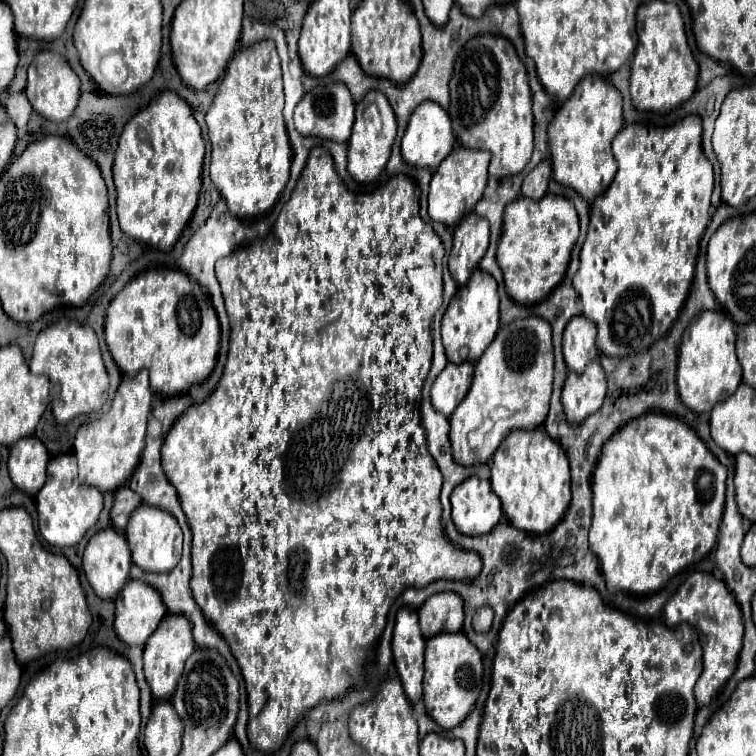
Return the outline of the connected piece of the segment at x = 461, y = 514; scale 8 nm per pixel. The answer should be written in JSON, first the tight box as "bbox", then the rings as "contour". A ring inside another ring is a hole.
{"bbox":[452,475,502,535],"contour":[[[472,475],[452,491],[452,521],[464,535],[484,535],[502,517],[502,505],[490,481]]]}

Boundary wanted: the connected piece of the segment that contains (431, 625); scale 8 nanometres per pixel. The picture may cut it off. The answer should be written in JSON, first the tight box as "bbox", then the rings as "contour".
{"bbox":[418,593,464,639],"contour":[[[436,593],[426,599],[418,609],[420,631],[426,639],[438,635],[440,631],[458,633],[464,621],[464,603],[456,593]]]}

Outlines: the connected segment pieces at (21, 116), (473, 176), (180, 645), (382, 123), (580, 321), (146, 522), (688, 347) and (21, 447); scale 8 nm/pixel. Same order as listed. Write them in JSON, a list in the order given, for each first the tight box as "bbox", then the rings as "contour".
[{"bbox":[4,93,32,129],"contour":[[[16,93],[16,95],[6,95],[6,101],[4,101],[4,107],[10,115],[10,119],[16,123],[18,129],[26,127],[28,119],[30,119],[30,113],[32,113],[32,105],[28,103],[26,95],[24,93]]]},{"bbox":[428,149,488,227],"contour":[[[454,149],[444,163],[434,171],[430,181],[430,195],[428,195],[428,215],[434,221],[444,223],[446,227],[456,227],[460,219],[474,211],[474,205],[480,201],[488,179],[488,151],[482,149]]]},{"bbox":[144,615,194,701],"contour":[[[166,615],[164,623],[152,633],[152,639],[144,645],[144,677],[152,689],[152,697],[156,701],[170,701],[170,697],[176,691],[178,679],[184,671],[186,659],[194,651],[194,639],[192,639],[192,625],[184,615]]]},{"bbox":[348,91,396,183],"contour":[[[370,91],[358,103],[358,111],[360,113],[356,113],[354,129],[348,141],[348,173],[360,183],[370,183],[382,175],[390,159],[390,151],[396,139],[396,117],[388,99],[384,99],[380,91]]]},{"bbox":[562,315,598,373],"contour":[[[584,315],[570,319],[562,337],[564,361],[570,371],[584,373],[586,365],[598,359],[594,337],[596,337],[596,325],[590,319],[586,319]]]},{"bbox":[126,505,182,573],"contour":[[[140,505],[126,527],[126,541],[132,551],[132,561],[146,573],[172,571],[182,555],[182,531],[166,511],[150,505]]]},{"bbox":[676,311,742,413],"contour":[[[702,311],[684,331],[680,355],[678,355],[678,371],[676,385],[680,401],[692,413],[710,413],[712,407],[738,389],[742,381],[742,367],[734,353],[734,323],[722,311]]]},{"bbox":[8,437,50,495],"contour":[[[36,437],[20,439],[16,447],[10,447],[8,471],[10,471],[12,483],[20,491],[28,495],[36,495],[46,483],[48,461],[50,461],[50,455],[42,441],[38,441]]]}]

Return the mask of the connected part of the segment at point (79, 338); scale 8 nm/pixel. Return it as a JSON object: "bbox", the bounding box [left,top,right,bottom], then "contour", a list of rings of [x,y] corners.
{"bbox":[30,319,108,423],"contour":[[[60,319],[38,335],[30,371],[50,379],[50,405],[58,423],[68,423],[78,415],[100,411],[108,401],[108,373],[104,369],[98,337],[92,327],[80,325],[78,321]]]}

